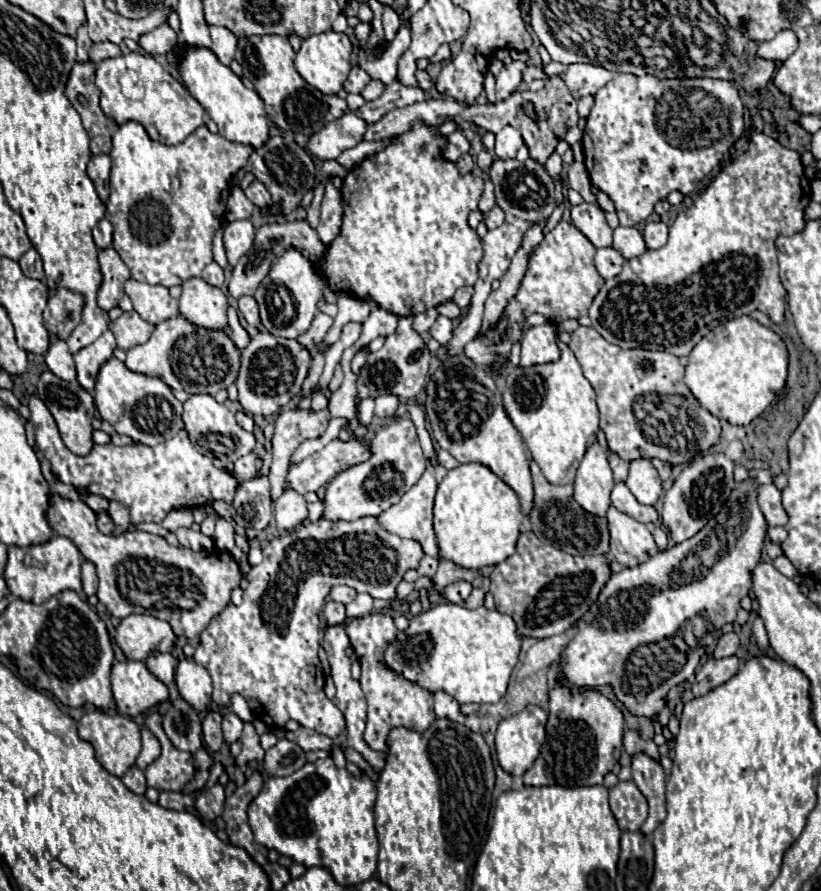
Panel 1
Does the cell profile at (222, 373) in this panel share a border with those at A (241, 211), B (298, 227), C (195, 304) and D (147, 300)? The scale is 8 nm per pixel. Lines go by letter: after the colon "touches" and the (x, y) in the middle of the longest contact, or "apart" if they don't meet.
A: apart
B: apart
C: touches (199, 325)
D: touches (166, 318)

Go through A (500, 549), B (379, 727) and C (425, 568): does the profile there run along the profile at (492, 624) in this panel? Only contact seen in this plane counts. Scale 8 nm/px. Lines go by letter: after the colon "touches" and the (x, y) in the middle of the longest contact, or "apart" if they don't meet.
A: apart
B: touches (397, 671)
C: apart

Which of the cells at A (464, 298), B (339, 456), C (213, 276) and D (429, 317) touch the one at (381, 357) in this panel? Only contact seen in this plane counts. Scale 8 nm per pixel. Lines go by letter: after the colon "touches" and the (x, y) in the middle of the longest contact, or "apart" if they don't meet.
A: apart
B: apart
C: apart
D: touches (413, 327)

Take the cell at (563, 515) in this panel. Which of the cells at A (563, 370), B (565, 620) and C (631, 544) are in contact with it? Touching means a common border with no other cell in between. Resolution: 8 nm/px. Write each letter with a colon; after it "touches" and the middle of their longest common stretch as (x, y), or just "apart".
A: touches (545, 476)
B: touches (562, 548)
C: touches (608, 534)

